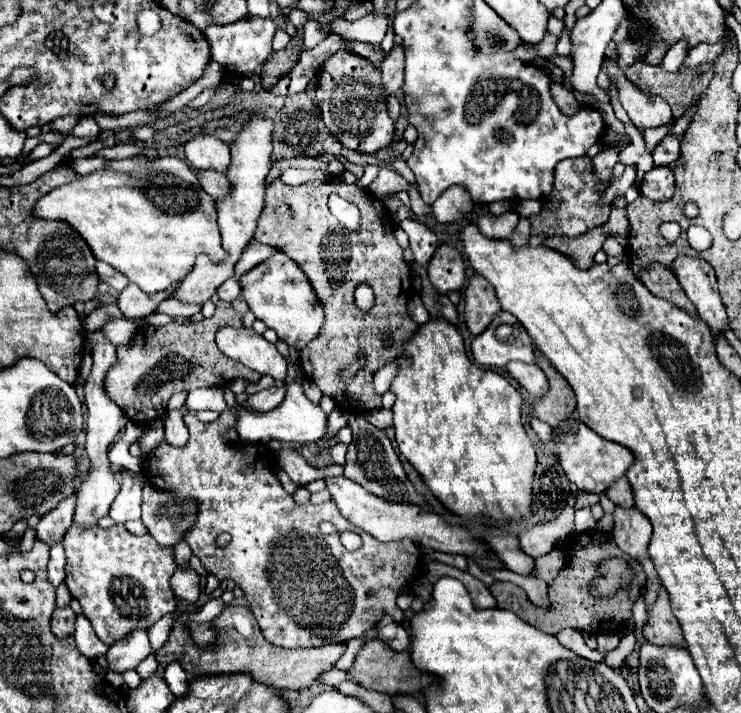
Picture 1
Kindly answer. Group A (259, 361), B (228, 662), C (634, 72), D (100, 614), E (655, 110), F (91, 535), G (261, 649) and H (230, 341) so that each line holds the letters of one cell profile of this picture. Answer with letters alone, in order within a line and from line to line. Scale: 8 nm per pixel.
A H
B G
C
D F
E

